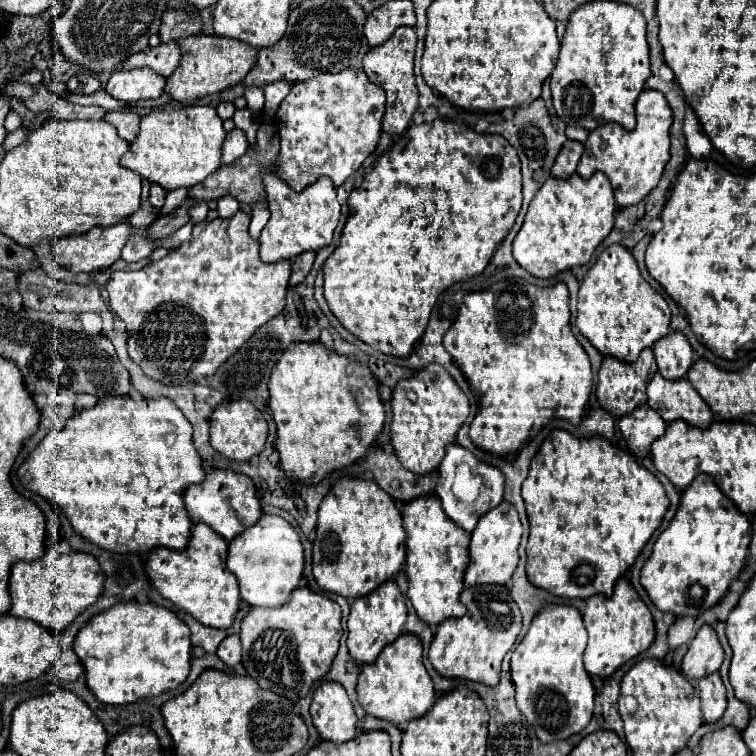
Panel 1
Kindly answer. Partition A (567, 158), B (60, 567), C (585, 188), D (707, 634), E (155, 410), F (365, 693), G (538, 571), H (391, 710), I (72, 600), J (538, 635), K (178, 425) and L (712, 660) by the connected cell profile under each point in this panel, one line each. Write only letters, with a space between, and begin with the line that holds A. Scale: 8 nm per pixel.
A
B I
C
D L
E K
F H
G
J

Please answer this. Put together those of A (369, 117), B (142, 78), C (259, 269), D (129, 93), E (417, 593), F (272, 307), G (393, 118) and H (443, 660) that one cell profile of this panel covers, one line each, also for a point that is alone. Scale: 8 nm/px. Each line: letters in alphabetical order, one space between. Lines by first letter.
A
B D
C F
E
G
H

